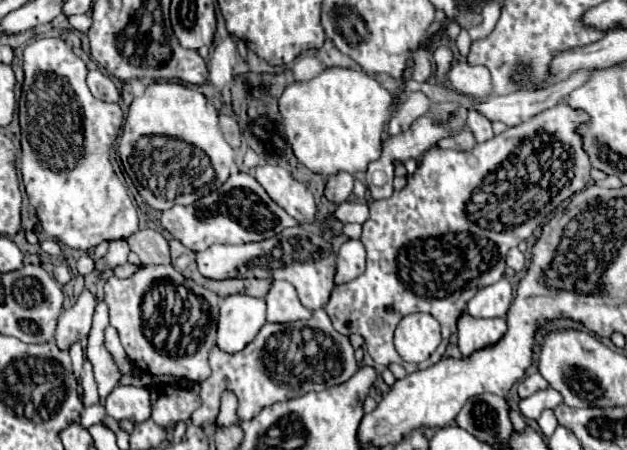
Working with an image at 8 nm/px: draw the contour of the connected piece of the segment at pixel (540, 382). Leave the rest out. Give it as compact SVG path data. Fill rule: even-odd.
M532 374L532 376L526 376L526 378L518 384L518 394L520 394L520 398L532 396L534 392L544 390L544 388L548 388L548 386L550 386L550 384L548 384L548 380L546 380L542 374Z

